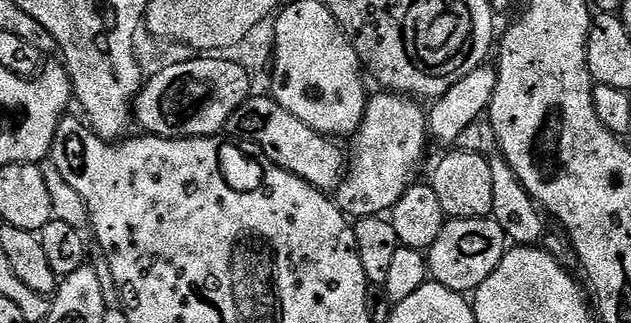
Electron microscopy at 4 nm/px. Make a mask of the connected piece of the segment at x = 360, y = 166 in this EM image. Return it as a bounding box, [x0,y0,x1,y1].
[334,93,430,220]

